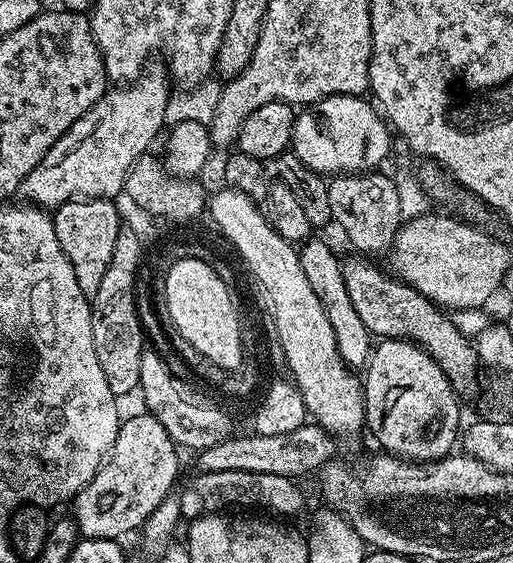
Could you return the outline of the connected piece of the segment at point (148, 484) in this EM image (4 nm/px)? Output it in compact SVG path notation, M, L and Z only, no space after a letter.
M141 414L123 421L120 439L98 474L74 498L74 519L81 537L120 540L127 532L143 529L146 518L173 491L180 472L178 445L166 434L158 418Z

